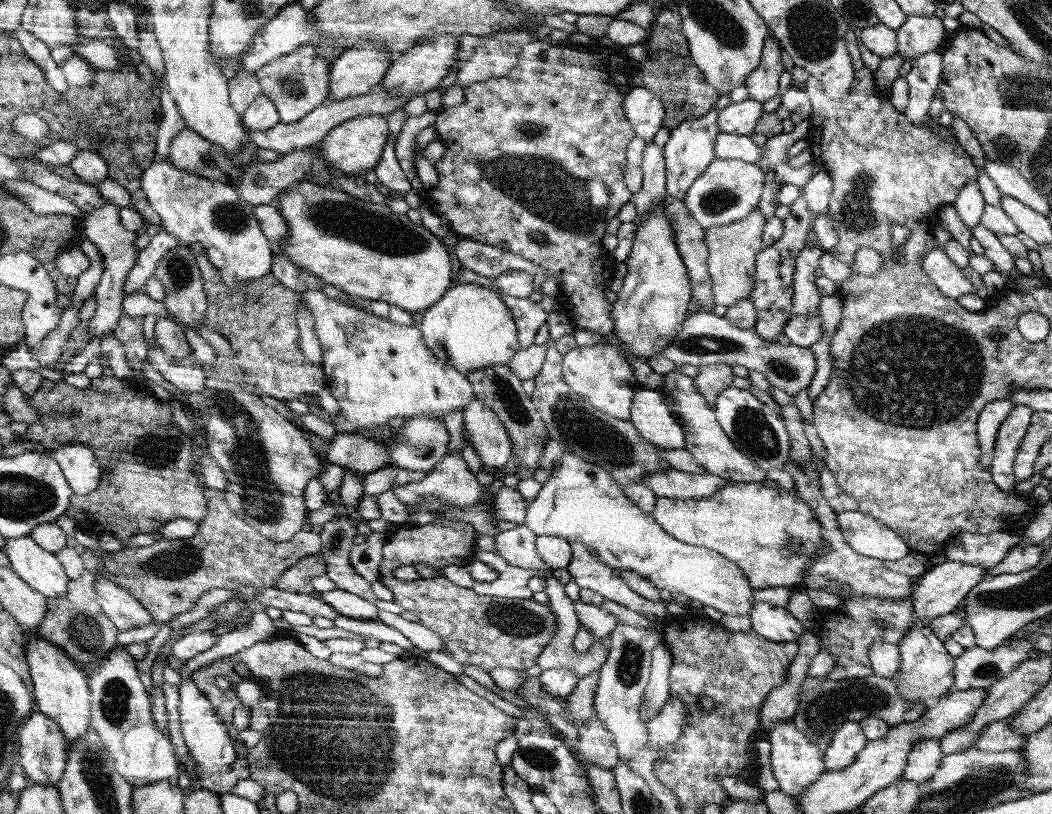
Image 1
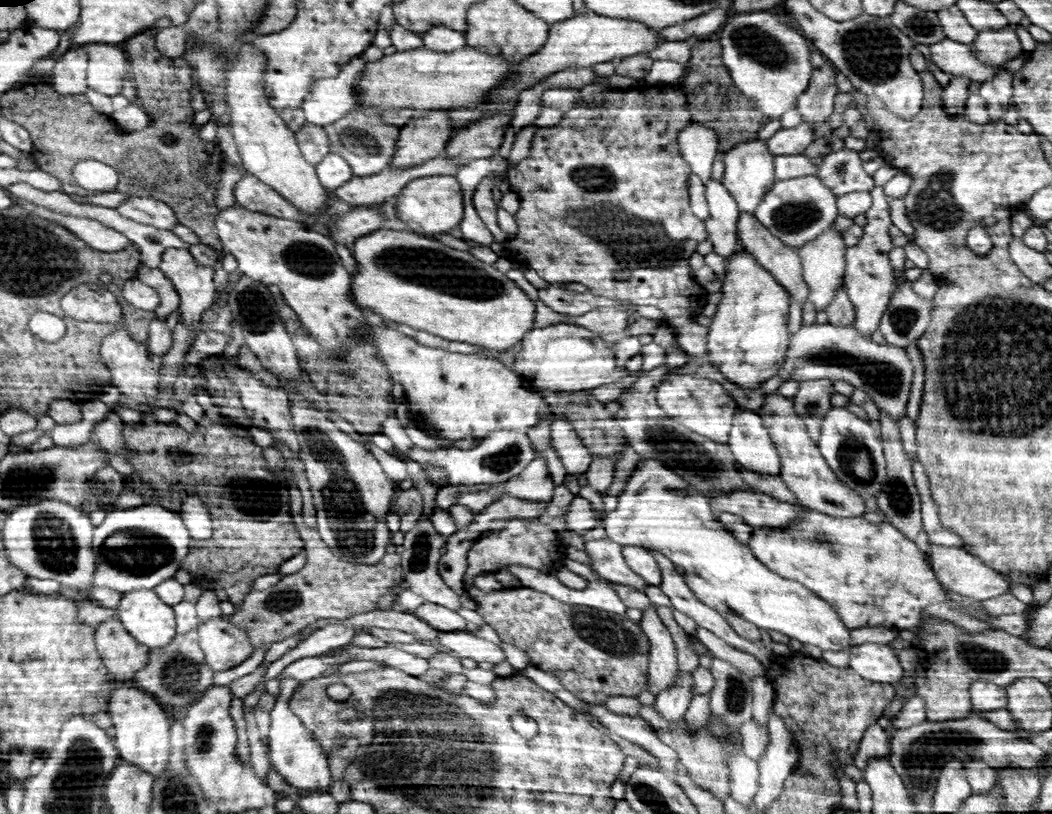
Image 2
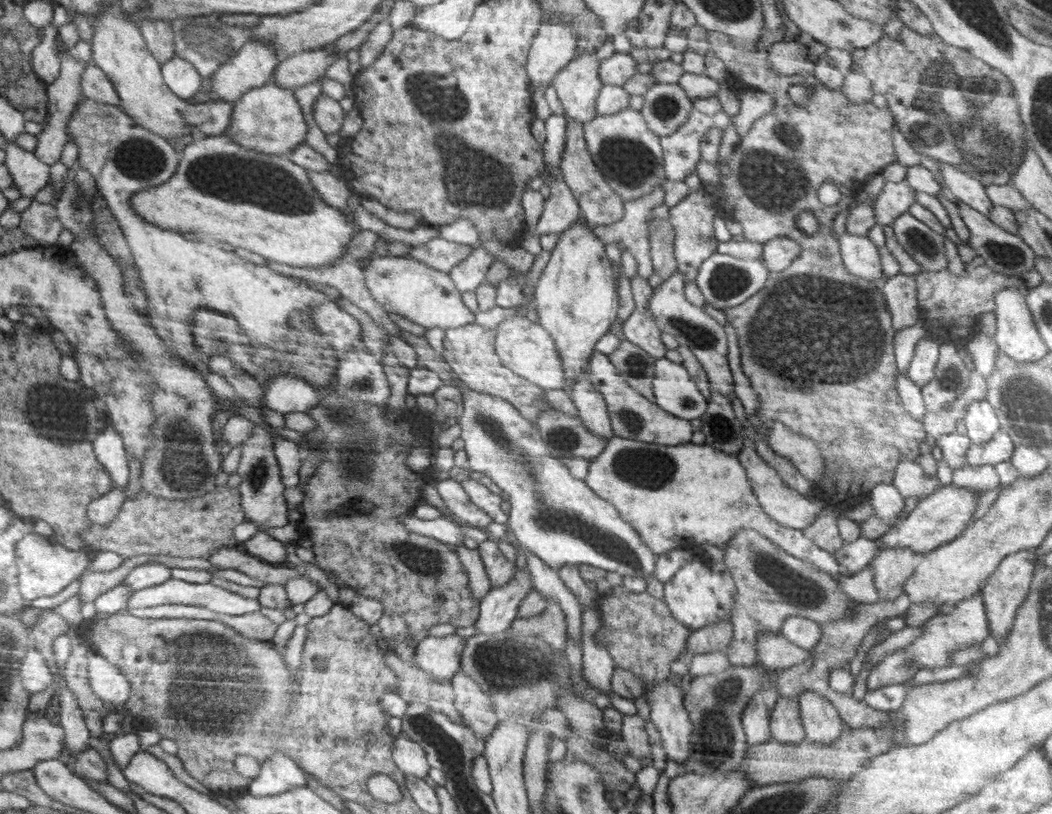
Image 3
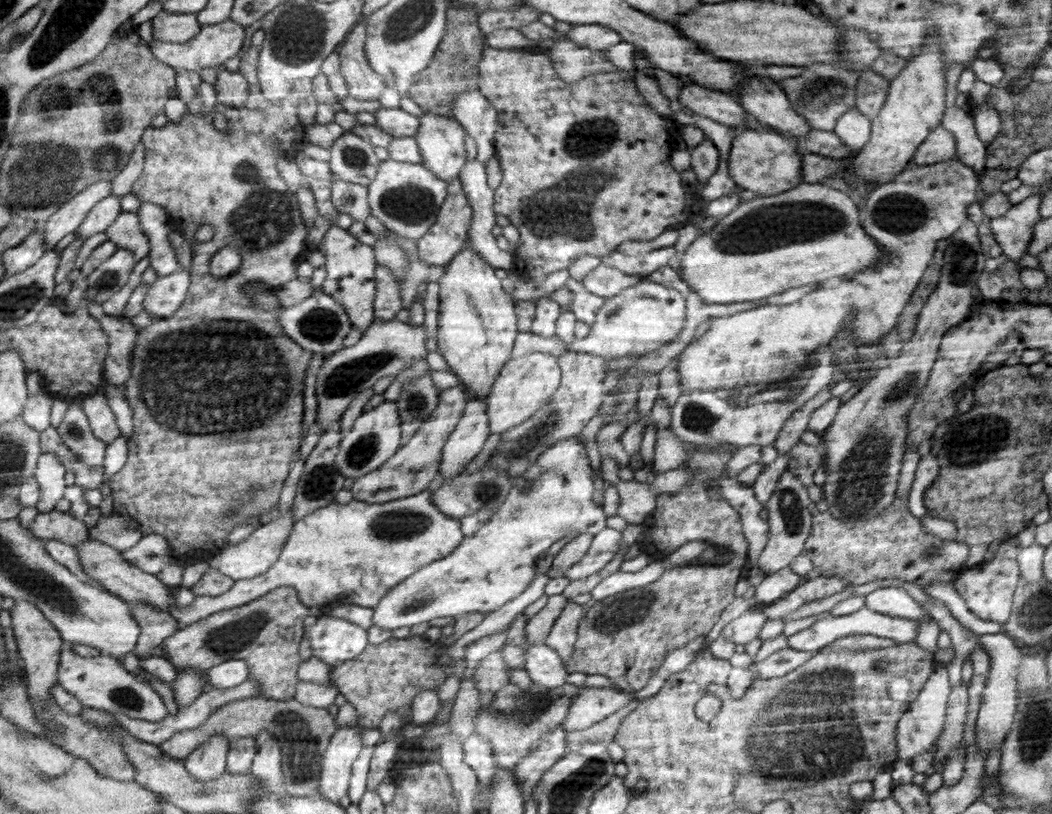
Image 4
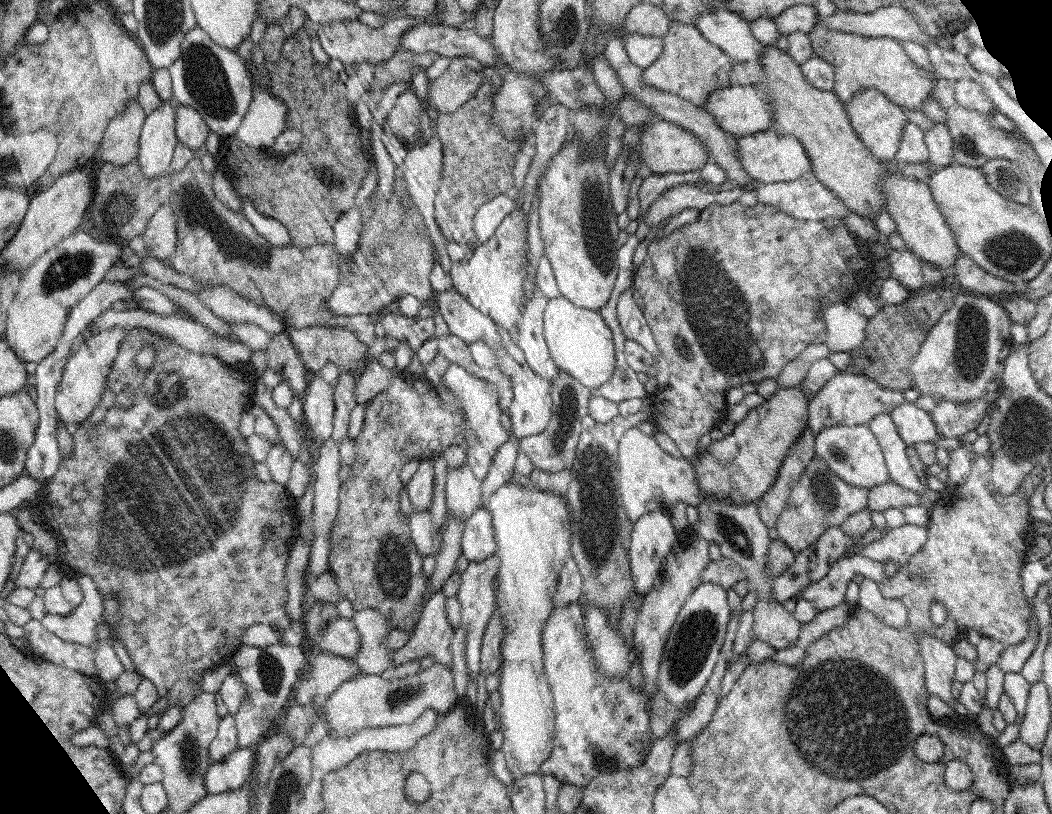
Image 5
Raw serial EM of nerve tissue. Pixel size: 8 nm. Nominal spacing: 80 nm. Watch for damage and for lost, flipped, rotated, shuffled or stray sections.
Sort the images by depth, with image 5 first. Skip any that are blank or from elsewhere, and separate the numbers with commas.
5, 1, 2, 4, 3

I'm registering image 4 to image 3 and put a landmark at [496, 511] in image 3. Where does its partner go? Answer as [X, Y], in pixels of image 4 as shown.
[554, 566]

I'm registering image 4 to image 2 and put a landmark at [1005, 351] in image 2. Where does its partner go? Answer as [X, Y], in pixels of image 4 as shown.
[209, 370]

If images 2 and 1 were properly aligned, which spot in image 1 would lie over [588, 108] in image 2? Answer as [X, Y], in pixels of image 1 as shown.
[534, 60]

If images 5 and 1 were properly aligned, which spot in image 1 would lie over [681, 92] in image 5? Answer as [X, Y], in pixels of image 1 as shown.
[318, 101]

